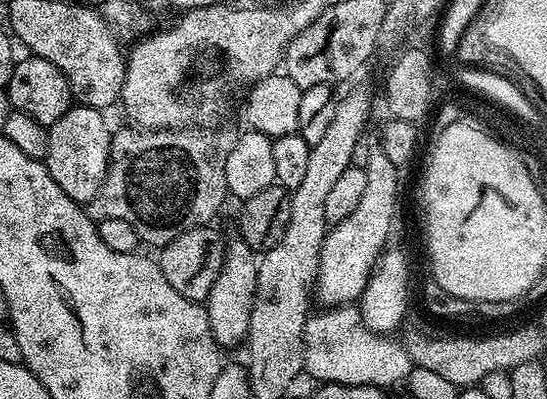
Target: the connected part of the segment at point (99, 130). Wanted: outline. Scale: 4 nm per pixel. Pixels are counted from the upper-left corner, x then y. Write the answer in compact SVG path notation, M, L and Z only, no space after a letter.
M72 105L71 109L49 127L46 164L49 176L57 180L61 192L77 203L85 204L97 196L107 175L107 165L111 159L112 127L107 127L104 111L88 106Z

